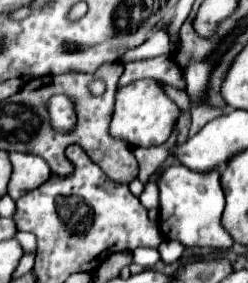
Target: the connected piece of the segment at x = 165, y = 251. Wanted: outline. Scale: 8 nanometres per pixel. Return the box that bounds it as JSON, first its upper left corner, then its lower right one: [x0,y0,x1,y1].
[158,240,184,264]

